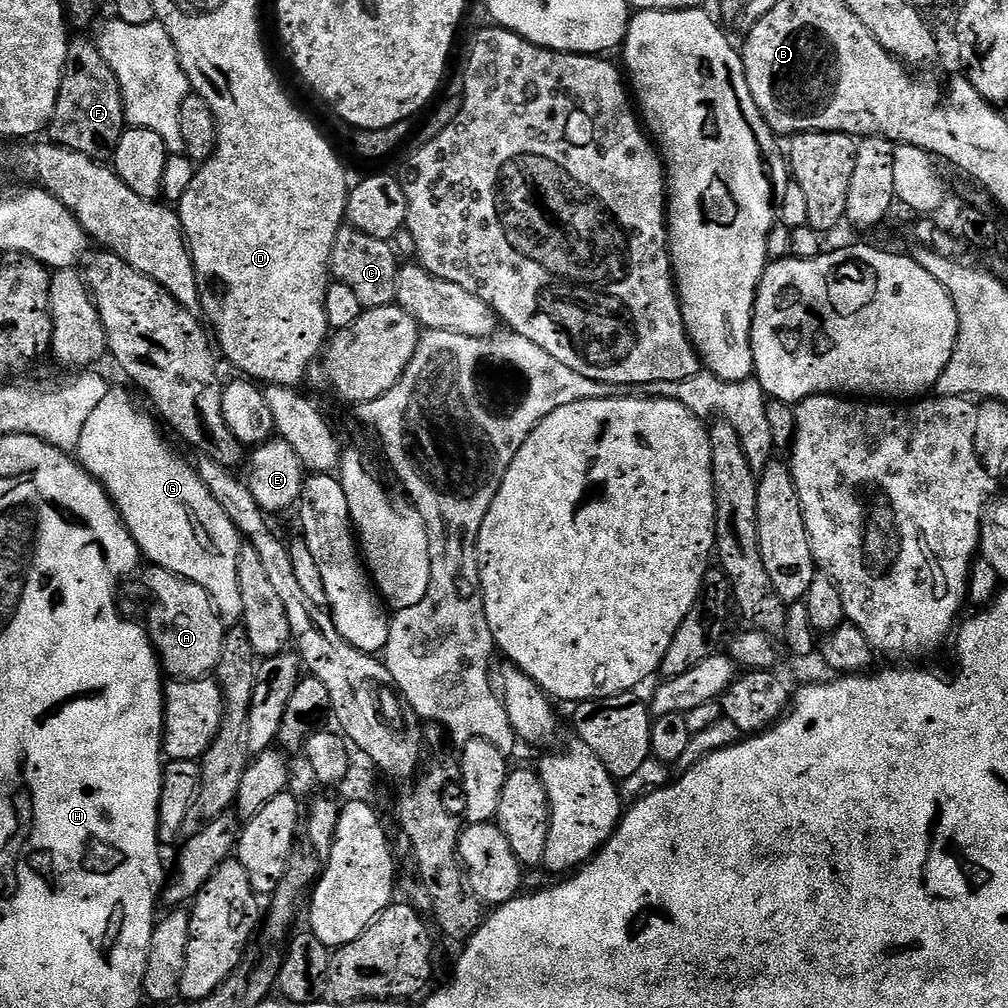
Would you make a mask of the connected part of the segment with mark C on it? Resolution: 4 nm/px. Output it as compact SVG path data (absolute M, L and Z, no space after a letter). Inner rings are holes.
M341 226L338 238L334 238L334 250L330 254L328 267L335 283L350 286L350 290L354 290L361 309L396 304L398 274L402 264L389 241L370 238L370 234L362 234L362 230L351 226Z

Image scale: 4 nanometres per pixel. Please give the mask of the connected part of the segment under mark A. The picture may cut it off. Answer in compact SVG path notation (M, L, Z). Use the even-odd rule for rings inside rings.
M152 566L147 570L149 572L144 576L144 592L148 595L146 627L160 658L161 669L178 680L198 680L215 673L226 625L206 590L165 568Z

